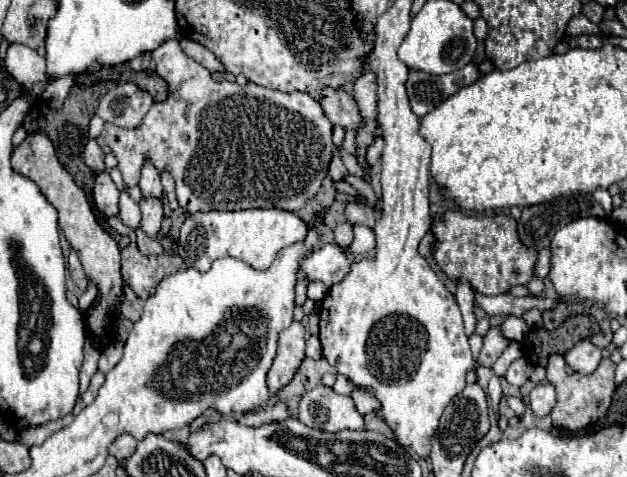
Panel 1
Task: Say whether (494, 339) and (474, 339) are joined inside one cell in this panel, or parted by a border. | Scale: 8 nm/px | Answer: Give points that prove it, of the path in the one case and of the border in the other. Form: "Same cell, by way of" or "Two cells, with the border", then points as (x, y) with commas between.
Two cells, with the border (480, 366), (479, 356), (480, 351), (482, 350), (482, 347), (484, 345), (484, 337)

